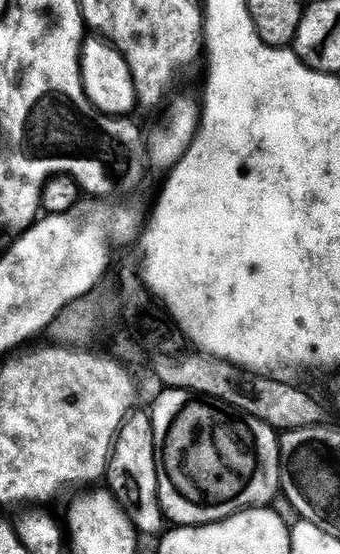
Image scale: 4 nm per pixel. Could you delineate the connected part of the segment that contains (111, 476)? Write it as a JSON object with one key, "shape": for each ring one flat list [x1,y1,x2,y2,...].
{"shape":[[139,412,128,413,126,421,119,428,119,434,115,436,115,446,112,447,111,458,107,461,105,485,116,503,123,508,127,518,133,523,136,534,144,538,145,536,158,538,164,532,165,518,157,487,153,423,150,412]]}

